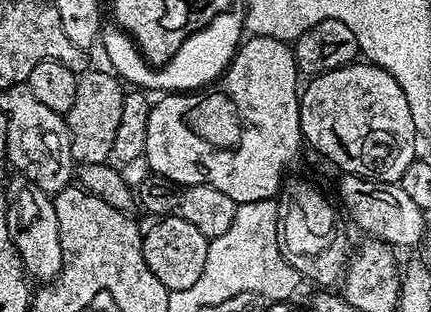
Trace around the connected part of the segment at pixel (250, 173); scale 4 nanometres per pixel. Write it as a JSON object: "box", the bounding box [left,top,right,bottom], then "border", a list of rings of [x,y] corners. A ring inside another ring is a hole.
{"box":[144,36,302,204],"border":[[[248,36],[240,43],[240,49],[232,58],[232,63],[227,70],[211,83],[207,88],[199,92],[168,92],[159,103],[153,105],[150,112],[150,124],[146,124],[146,148],[144,149],[145,160],[148,162],[148,169],[153,175],[160,175],[166,180],[175,183],[177,187],[185,186],[213,186],[218,188],[225,196],[230,196],[237,204],[242,202],[253,202],[254,200],[275,199],[279,195],[285,181],[284,173],[288,165],[300,154],[302,147],[302,135],[300,133],[300,95],[301,91],[296,90],[296,78],[298,79],[298,67],[293,47],[287,42],[271,38],[270,36]]]}

